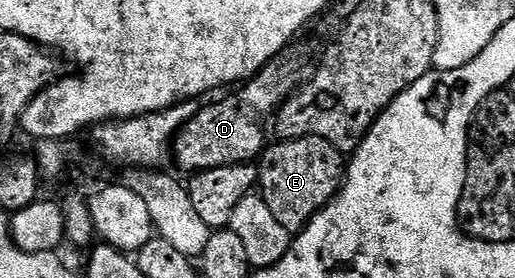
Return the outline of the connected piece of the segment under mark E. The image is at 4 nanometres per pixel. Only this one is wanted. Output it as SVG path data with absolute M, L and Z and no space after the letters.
M299 137L293 141L277 140L269 144L258 158L258 193L263 197L266 207L270 207L274 219L286 227L289 235L295 235L312 222L312 217L320 213L328 202L340 192L346 177L346 157L334 148L326 139L317 137Z

